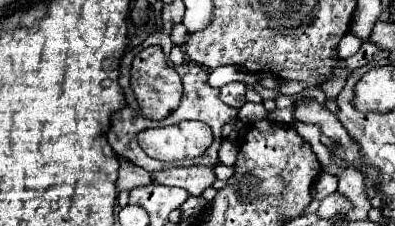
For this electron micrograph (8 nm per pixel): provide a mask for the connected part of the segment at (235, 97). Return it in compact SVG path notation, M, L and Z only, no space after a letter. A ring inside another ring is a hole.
M238 81L220 87L220 99L234 109L240 109L246 103L244 93L246 93L246 87L244 87L244 83L238 83Z

